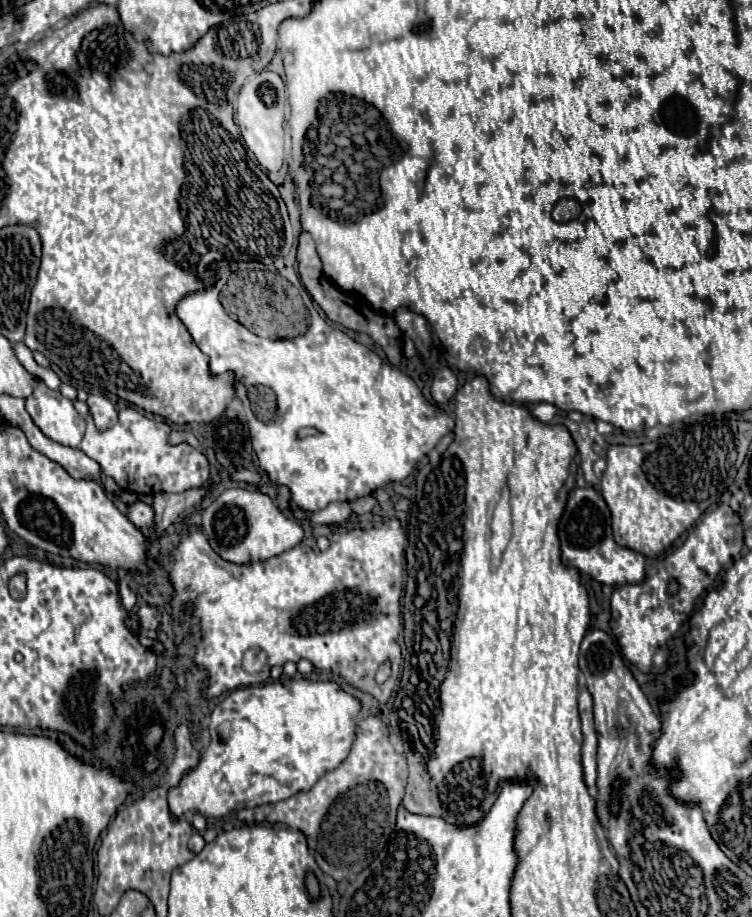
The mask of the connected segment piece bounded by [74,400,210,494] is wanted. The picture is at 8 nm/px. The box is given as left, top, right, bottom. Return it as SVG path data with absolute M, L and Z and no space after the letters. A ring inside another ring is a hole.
M74 400L74 408L86 420L86 434L80 442L80 450L92 460L96 460L104 468L104 474L114 478L122 490L134 494L184 492L192 486L202 486L210 478L208 458L186 442L176 446L170 444L168 436L172 428L166 422L156 422L152 418L146 418L138 410L126 406L118 410L118 422L110 430L98 432L94 428L86 402Z

